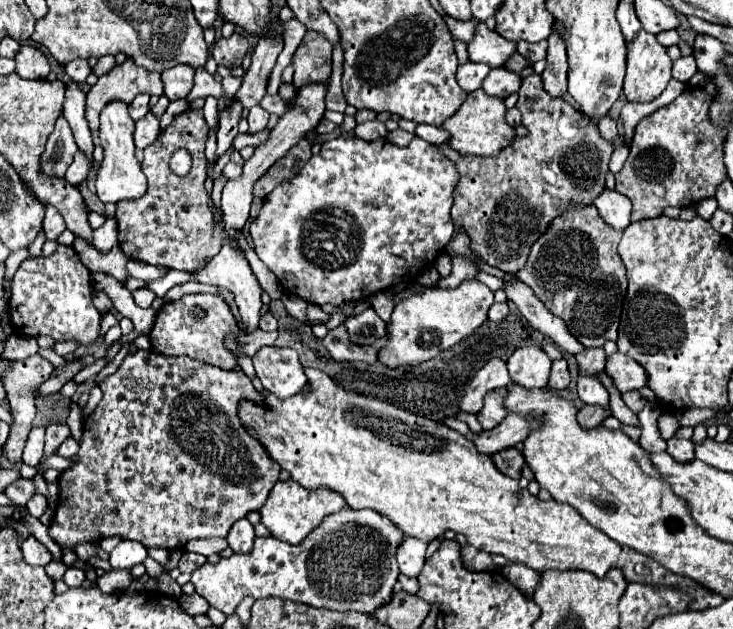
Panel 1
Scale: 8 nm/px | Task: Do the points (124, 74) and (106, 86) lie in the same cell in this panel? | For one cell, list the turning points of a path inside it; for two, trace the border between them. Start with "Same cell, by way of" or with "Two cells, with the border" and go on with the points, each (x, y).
Same cell, by way of (119, 87)

